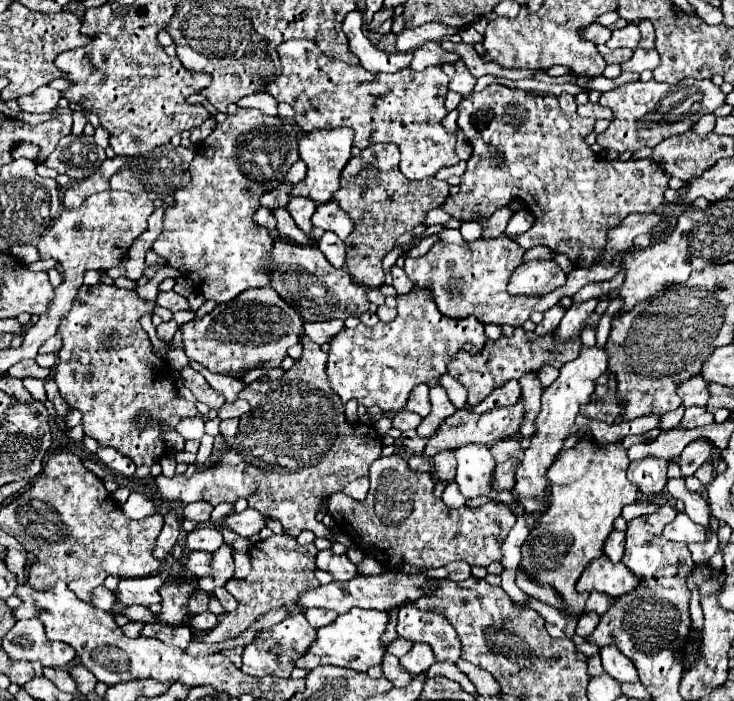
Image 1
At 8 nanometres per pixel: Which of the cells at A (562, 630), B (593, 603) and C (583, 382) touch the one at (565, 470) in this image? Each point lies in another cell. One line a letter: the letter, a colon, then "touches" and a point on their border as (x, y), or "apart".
A: touches (567, 615)
B: touches (585, 601)
C: touches (550, 466)

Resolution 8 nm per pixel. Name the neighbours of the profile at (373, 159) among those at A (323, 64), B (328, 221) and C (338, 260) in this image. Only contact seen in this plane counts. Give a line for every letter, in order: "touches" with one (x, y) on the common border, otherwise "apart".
A: touches (399, 160)
B: touches (346, 215)
C: touches (345, 253)

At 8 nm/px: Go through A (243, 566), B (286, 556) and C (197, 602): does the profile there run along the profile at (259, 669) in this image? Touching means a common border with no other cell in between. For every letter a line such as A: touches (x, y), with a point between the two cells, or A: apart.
A: apart
B: touches (296, 614)
C: apart

